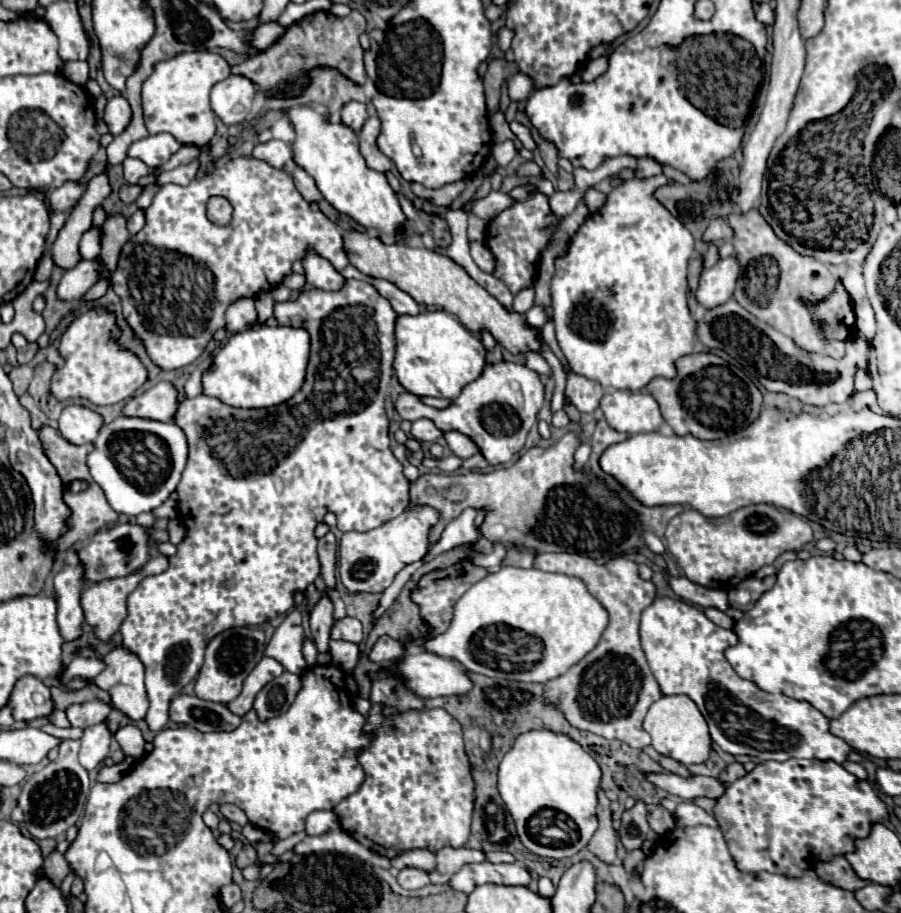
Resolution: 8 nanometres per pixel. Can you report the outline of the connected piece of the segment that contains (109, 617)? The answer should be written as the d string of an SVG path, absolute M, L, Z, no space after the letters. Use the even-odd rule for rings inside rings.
M157 555L155 559L151 559L147 565L143 565L143 569L139 569L139 573L131 573L131 577L115 577L111 581L99 581L99 585L87 585L81 593L81 605L85 611L85 621L95 627L95 633L99 639L109 641L111 635L119 629L119 625L123 623L123 619L127 617L127 607L125 607L125 599L127 595L139 585L139 581L147 575L155 575L161 573L163 569L167 569L167 557Z

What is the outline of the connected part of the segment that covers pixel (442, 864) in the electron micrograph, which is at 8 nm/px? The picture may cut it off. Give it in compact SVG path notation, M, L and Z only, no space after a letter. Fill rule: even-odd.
M449 845L439 849L435 853L437 865L433 871L429 871L431 883L437 885L445 885L449 881L449 877L459 871L465 863L481 863L485 861L485 853L479 849L469 849L469 847L459 847L459 849L451 849Z

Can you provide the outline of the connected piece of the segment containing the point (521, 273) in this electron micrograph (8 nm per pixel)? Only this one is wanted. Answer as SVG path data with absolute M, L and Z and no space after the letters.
M515 187L511 191L511 197L515 199L515 205L501 211L487 229L487 247L491 249L495 257L495 277L499 277L511 293L521 291L523 287L533 285L533 275L535 275L535 265L539 261L541 251L551 239L553 227L557 225L557 219L551 215L547 197L541 193L533 193L533 187Z

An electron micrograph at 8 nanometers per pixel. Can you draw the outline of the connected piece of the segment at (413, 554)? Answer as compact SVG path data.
M413 507L413 509L405 509L399 517L383 523L373 531L343 533L339 541L339 577L345 589L351 595L385 591L405 565L421 561L425 557L425 553L429 551L427 535L429 529L437 523L437 519L439 513L435 509Z

